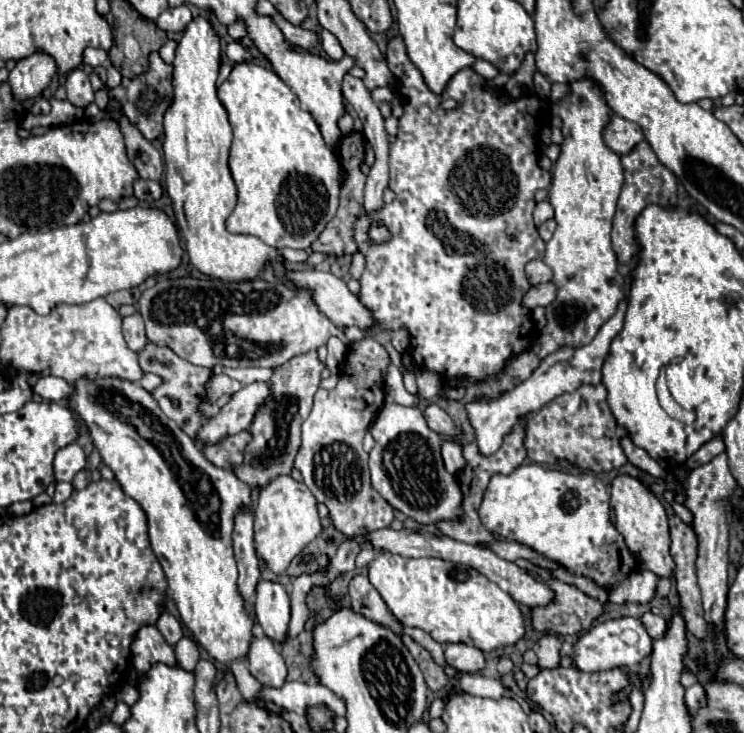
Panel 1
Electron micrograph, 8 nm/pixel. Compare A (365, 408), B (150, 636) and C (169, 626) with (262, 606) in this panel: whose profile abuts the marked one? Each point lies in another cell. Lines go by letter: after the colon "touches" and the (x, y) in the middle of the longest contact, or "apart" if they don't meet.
A: touches (290, 613)
B: apart
C: apart

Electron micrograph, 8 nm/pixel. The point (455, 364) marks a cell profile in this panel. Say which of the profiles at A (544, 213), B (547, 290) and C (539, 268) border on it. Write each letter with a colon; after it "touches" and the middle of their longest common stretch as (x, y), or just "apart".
A: touches (532, 215)
B: touches (523, 297)
C: touches (524, 269)

